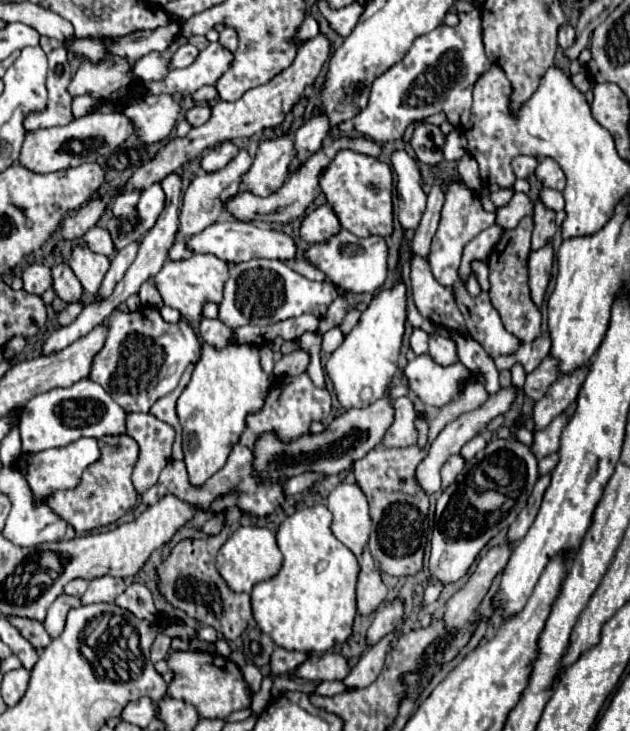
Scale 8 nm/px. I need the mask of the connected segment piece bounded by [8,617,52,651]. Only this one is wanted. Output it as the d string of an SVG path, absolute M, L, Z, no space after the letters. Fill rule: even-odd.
M8 617L8 621L22 633L22 637L26 641L30 641L34 645L36 651L42 651L44 647L50 645L50 635L46 633L46 629L42 627L40 621L32 621L32 619L22 619L22 617Z

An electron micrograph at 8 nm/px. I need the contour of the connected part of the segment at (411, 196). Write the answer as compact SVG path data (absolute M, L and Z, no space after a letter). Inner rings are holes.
M396 151L392 155L392 167L398 175L398 197L400 197L398 221L402 231L412 231L418 227L422 213L426 209L426 193L422 191L422 177L416 161L406 151Z

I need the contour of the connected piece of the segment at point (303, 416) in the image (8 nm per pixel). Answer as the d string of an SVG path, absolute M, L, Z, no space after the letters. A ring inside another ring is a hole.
M308 373L296 375L296 377L280 377L272 383L272 389L268 391L268 397L264 399L262 409L246 417L246 429L240 435L238 443L252 449L254 441L264 431L276 431L284 441L296 439L302 433L310 431L312 421L326 421L326 417L330 415L330 409L332 409L330 393L326 389L318 389L308 377Z

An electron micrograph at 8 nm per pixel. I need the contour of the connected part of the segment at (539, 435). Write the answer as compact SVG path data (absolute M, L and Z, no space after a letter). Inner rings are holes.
M560 415L560 417L556 417L546 429L534 433L534 443L530 445L530 451L534 453L534 457L536 457L538 461L540 461L542 457L558 451L558 447L560 447L560 433L562 433L564 425L566 425L566 417Z

